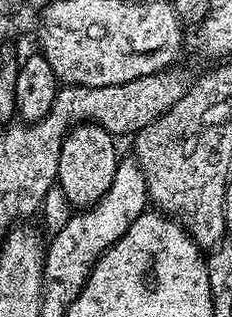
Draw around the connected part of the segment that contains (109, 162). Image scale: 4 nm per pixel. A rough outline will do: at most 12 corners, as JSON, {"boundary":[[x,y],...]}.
{"boundary":[[95,122],[60,144],[56,185],[96,204],[116,176],[115,135]]}

